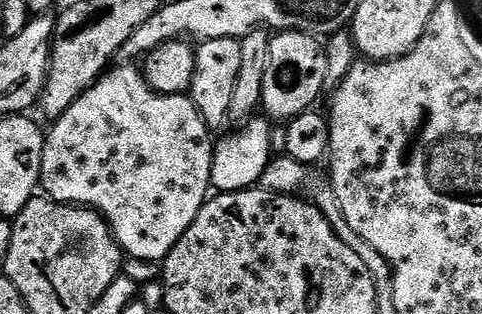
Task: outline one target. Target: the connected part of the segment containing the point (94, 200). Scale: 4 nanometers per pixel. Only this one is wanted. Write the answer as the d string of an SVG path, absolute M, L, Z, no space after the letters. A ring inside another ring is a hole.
M117 64L50 126L43 148L40 189L54 202L88 206L103 215L128 257L164 263L211 194L215 138L209 135L211 127L199 116L192 97L155 92L136 65Z

